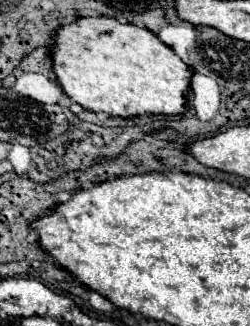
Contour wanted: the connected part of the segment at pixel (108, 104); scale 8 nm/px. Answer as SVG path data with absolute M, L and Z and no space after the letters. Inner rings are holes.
M80 17L68 25L62 25L54 37L52 71L64 89L64 93L90 111L104 111L108 115L132 117L144 113L178 115L186 111L186 91L190 87L192 73L188 65L166 47L154 33L132 23L120 23L114 17Z

